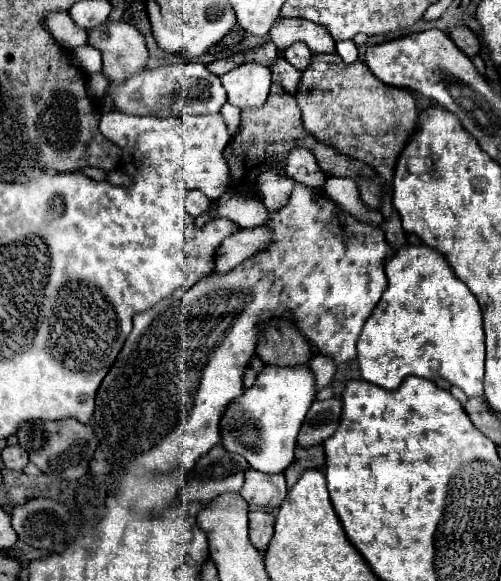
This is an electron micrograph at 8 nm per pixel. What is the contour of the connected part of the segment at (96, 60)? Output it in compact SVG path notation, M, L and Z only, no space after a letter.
M89 44L72 50L72 62L78 68L86 70L88 74L94 74L94 72L102 70L102 55L98 49Z

